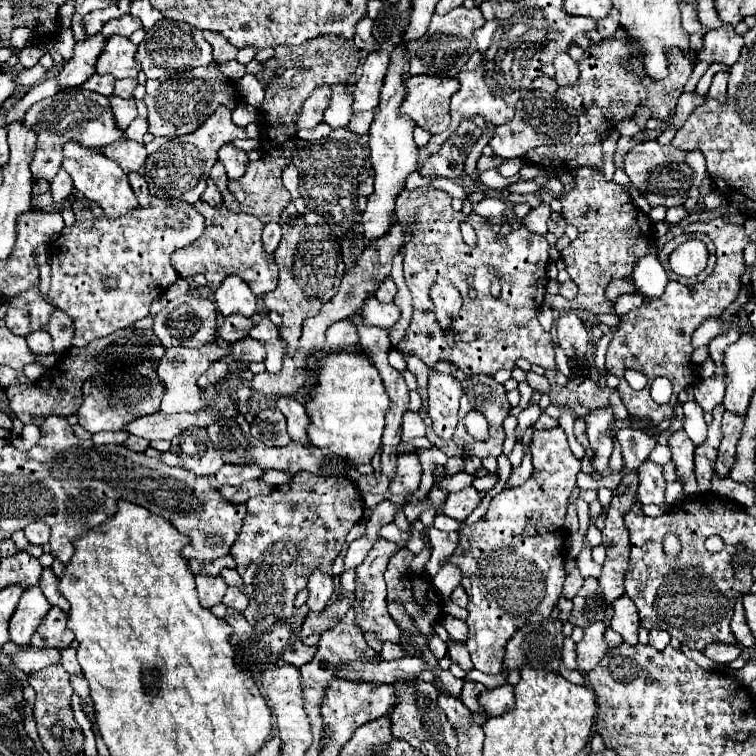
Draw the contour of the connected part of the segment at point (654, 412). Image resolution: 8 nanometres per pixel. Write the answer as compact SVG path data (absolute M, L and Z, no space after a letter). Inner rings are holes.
M718 216L710 222L694 222L690 226L690 232L696 232L696 230L708 234L716 246L714 272L702 284L696 284L696 286L684 286L680 282L668 280L668 286L658 300L644 298L640 308L632 310L630 314L626 314L622 318L622 324L606 352L606 370L620 378L618 392L622 396L626 410L632 416L640 416L644 420L654 420L654 424L660 424L664 418L670 418L678 394L684 388L694 386L698 380L698 374L692 372L692 350L694 350L692 334L694 334L694 330L706 318L718 318L726 310L726 306L730 306L736 300L736 296L742 288L740 278L744 274L744 248L750 242L744 228L730 224L722 216ZM628 368L644 372L650 382L654 382L654 378L658 378L658 376L666 376L674 386L670 402L656 404L650 398L650 382L640 392L632 390L628 386L628 382L624 380L624 372Z

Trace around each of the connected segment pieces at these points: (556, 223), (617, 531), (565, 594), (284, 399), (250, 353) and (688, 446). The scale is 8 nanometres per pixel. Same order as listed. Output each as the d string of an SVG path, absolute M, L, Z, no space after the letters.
M552 212L552 214L550 214L550 220L548 220L548 232L556 234L556 238L560 238L560 236L564 234L564 228L566 228L566 222L564 222L564 218L562 218L560 214Z
M630 472L622 478L622 486L628 484L628 492L622 496L614 496L610 502L610 510L606 514L606 526L602 530L602 546L606 548L606 562L602 564L602 574L598 576L600 588L604 592L606 602L614 602L616 598L620 598L624 594L624 574L628 568L628 556L630 556L630 538L628 538L628 530L624 528L624 514L628 512L628 508L632 508L632 502L636 500L636 488L638 488L638 474Z
M576 566L576 568L566 576L566 582L564 582L564 588L562 588L562 598L572 600L572 598L576 596L576 592L582 588L582 584L584 584L584 578L582 578L578 566Z
M278 396L276 398L276 408L286 416L288 420L288 434L292 436L292 440L306 444L308 436L306 436L306 428L310 424L308 414L304 410L304 406L300 402L296 402L290 396Z
M244 338L240 342L234 344L234 356L238 360L245 362L260 362L265 358L265 348L262 342L252 340L252 338Z
M678 430L670 436L668 446L672 450L672 460L678 466L678 476L684 486L684 492L696 494L698 486L696 486L696 478L694 478L694 444L692 444L692 440L686 436L684 430Z

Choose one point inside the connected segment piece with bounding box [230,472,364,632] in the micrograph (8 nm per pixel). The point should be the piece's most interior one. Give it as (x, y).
(287, 534)

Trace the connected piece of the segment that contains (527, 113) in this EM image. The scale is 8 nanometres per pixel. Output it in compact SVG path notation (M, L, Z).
M528 88L520 92L514 118L508 124L496 128L494 138L490 140L490 148L500 158L524 158L530 148L548 144L552 138L572 138L574 132L578 132L578 116L574 108L556 100L554 94Z

